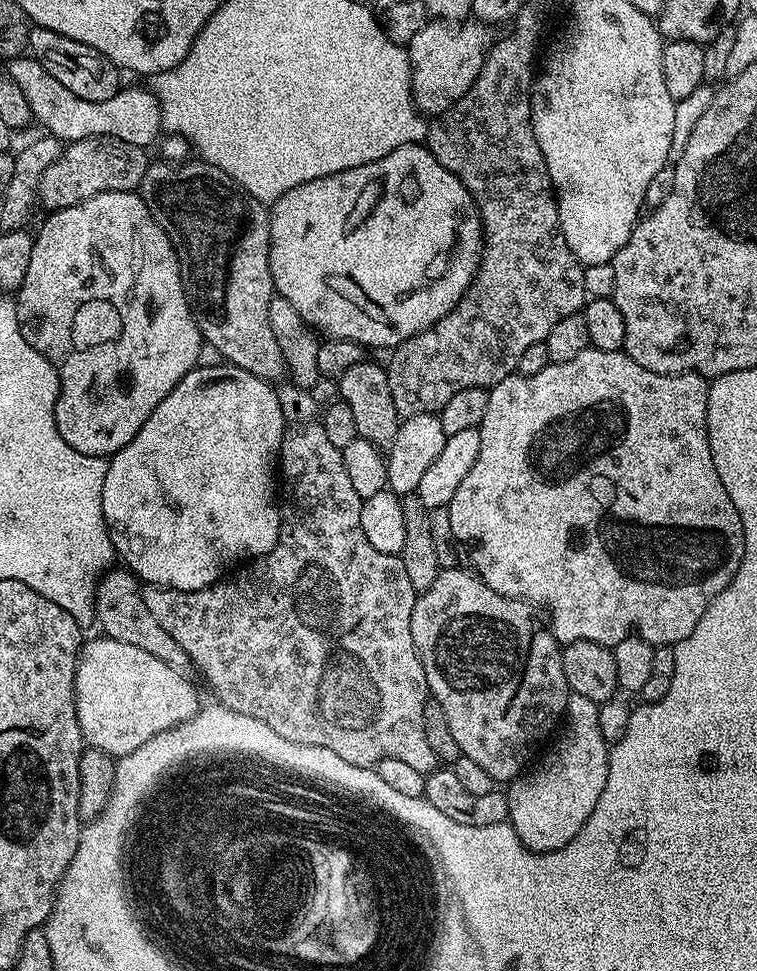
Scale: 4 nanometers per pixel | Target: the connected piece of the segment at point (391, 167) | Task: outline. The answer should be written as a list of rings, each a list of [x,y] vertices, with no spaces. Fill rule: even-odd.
[[[407,144],[398,146],[398,150],[390,150],[386,158],[378,158],[374,162],[366,162],[362,166],[354,166],[350,170],[342,170],[338,174],[330,174],[326,178],[314,178],[305,184],[294,186],[294,190],[286,190],[282,198],[271,205],[270,215],[270,274],[275,295],[286,298],[294,310],[312,329],[325,337],[334,340],[349,340],[359,344],[365,350],[371,348],[396,349],[414,334],[432,328],[442,317],[450,314],[454,306],[466,294],[466,290],[480,269],[480,255],[484,249],[484,227],[480,224],[480,211],[472,200],[472,195],[462,186],[438,158],[424,144]]]

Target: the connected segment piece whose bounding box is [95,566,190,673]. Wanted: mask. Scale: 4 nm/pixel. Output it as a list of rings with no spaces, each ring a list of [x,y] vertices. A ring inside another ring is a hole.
[[[116,566],[104,573],[96,585],[96,618],[95,623],[107,639],[114,642],[126,642],[130,646],[138,646],[138,650],[146,650],[146,654],[154,654],[158,662],[166,662],[166,666],[177,668],[182,673],[187,673],[190,668],[190,661],[182,646],[158,626],[158,618],[146,610],[146,602],[134,579],[131,571]],[[136,584],[137,588],[136,588]]]

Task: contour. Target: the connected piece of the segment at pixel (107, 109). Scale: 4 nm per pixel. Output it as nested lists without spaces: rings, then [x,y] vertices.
[[[16,58],[9,64],[12,65],[7,65],[6,71],[22,88],[22,94],[26,94],[26,102],[30,102],[35,123],[40,123],[47,135],[61,142],[113,136],[122,142],[147,149],[148,144],[155,145],[161,139],[164,123],[155,91],[124,86],[114,94],[114,98],[106,98],[106,102],[86,102],[86,98],[78,98],[78,94],[66,90],[66,86],[62,86],[62,82],[58,82],[58,78],[54,78],[54,74],[47,72],[37,60]]]

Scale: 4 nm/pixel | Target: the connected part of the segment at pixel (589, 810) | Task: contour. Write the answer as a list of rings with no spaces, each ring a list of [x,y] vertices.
[[[569,695],[562,717],[564,737],[545,754],[536,769],[525,771],[507,785],[507,823],[525,846],[542,846],[546,852],[558,850],[570,843],[582,830],[586,818],[594,814],[594,806],[598,806],[598,798],[606,790],[610,751],[610,740],[604,737],[600,725],[600,711],[601,705],[590,698]]]

